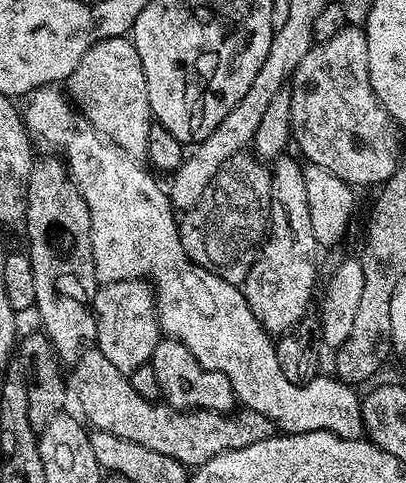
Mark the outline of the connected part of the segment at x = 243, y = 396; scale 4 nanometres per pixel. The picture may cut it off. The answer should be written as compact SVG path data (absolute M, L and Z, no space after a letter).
M44 88L34 91L26 102L27 107L24 105L21 113L28 133L39 146L52 146L53 149L60 150L55 152L65 159L71 179L75 181L75 187L79 189L89 208L93 264L100 283L120 282L130 278L150 283L155 291L155 313L159 315L160 331L166 337L185 344L185 348L193 352L193 356L205 369L224 374L229 384L233 384L236 399L246 409L261 412L261 416L269 416L269 420L282 433L329 432L342 438L364 437L363 403L360 395L355 395L356 387L340 382L334 376L320 376L312 382L304 382L302 386L293 384L293 380L285 377L285 372L281 372L281 364L277 364L272 335L264 330L257 316L253 316L242 289L201 268L185 252L179 239L177 211L171 204L168 191L164 187L162 190L155 183L156 175L150 169L142 170L136 159L119 150L114 143L108 142L72 105L62 89Z

